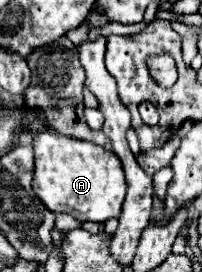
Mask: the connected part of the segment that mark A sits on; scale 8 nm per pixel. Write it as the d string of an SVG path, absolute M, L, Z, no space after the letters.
M44 131L34 139L34 179L32 189L54 213L70 213L78 221L104 223L120 215L126 195L126 181L120 159L104 147Z

